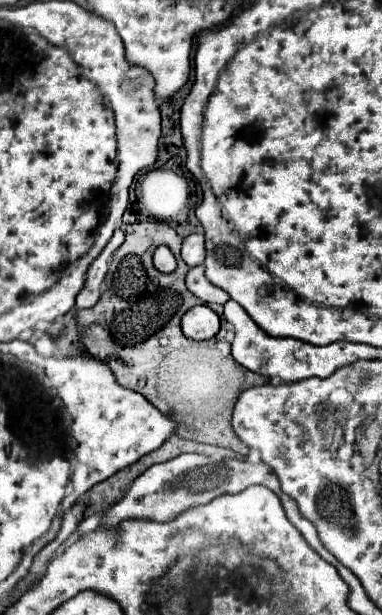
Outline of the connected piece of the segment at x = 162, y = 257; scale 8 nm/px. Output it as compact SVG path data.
M167 246L155 248L155 252L153 252L153 264L155 264L157 270L161 270L165 274L169 274L171 270L175 270L175 266L177 266L175 256L171 254L171 250Z

